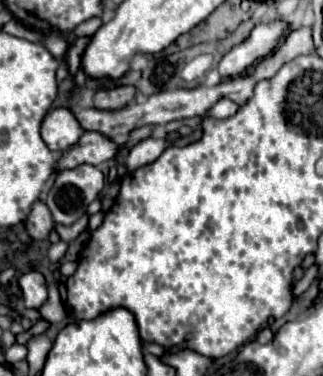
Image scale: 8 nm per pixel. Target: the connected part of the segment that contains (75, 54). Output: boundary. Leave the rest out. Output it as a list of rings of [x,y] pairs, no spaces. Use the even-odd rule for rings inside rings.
[[[80,38],[80,40],[76,40],[76,42],[72,44],[72,50],[70,50],[70,54],[68,54],[68,72],[70,72],[70,76],[74,76],[74,74],[78,72],[78,68],[80,68],[80,58],[82,58],[82,52],[84,52],[88,40],[90,40],[90,38]]]

